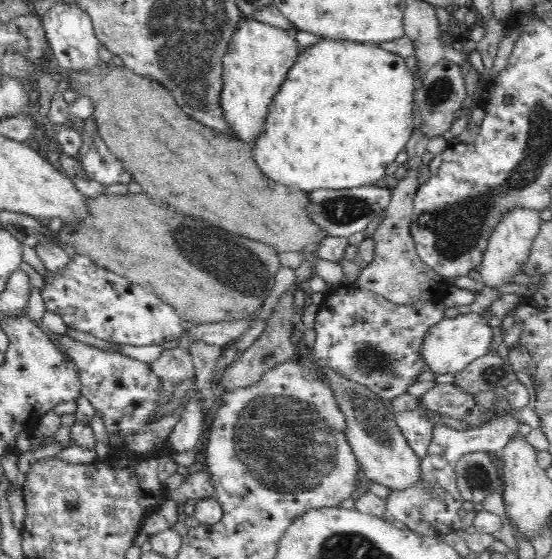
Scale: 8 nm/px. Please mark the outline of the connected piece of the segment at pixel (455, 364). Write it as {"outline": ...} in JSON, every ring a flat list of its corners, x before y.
{"outline":[[469,312,458,314,453,318,443,319,440,323,429,328,427,335,420,343,420,357,431,373,439,375,455,375,463,371,467,365,478,357,489,352,495,330,489,326,484,314]]}

